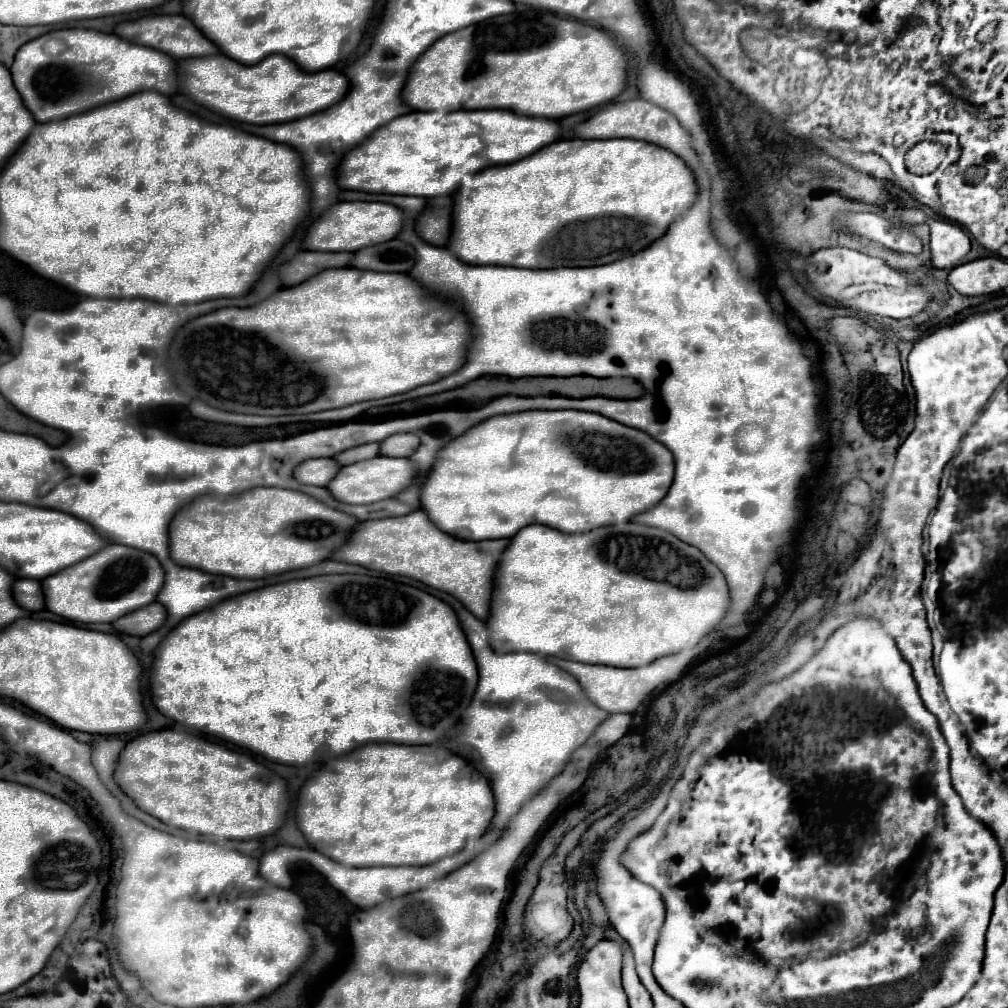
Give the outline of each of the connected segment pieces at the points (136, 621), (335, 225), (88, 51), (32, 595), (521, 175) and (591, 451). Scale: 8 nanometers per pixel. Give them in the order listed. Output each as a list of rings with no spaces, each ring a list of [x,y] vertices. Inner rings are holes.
[[[152,602],[146,608],[140,608],[132,614],[122,616],[114,622],[114,628],[132,636],[146,636],[158,630],[166,622],[166,608],[160,602]]]
[[[338,202],[320,220],[316,220],[306,236],[306,250],[322,252],[356,252],[366,246],[382,244],[398,236],[404,214],[400,208],[384,202]]]
[[[66,28],[26,42],[16,52],[10,72],[16,90],[36,122],[50,122],[122,100],[140,90],[156,90],[174,96],[178,92],[174,68],[178,68],[178,62],[172,56],[134,44],[116,34]],[[50,40],[58,44],[58,50],[48,50]]]
[[[18,578],[12,588],[14,588],[14,600],[22,608],[26,608],[30,612],[40,612],[40,610],[46,608],[42,584],[38,580],[22,580],[22,578]]]
[[[632,138],[558,140],[514,164],[466,174],[460,178],[457,189],[448,242],[450,252],[466,264],[516,268],[600,266],[630,258],[664,236],[676,216],[686,212],[698,198],[694,174],[680,156],[656,144]]]
[[[530,410],[530,412],[502,414],[502,416],[494,416],[490,420],[484,420],[478,426],[470,428],[464,436],[452,440],[446,448],[442,448],[440,454],[438,454],[438,462],[434,464],[434,468],[428,474],[426,482],[422,484],[420,502],[422,502],[422,508],[428,512],[430,520],[440,530],[444,530],[450,536],[464,538],[464,540],[512,538],[512,536],[518,534],[518,530],[522,530],[526,524],[532,524],[532,522],[546,524],[550,528],[558,528],[560,532],[566,532],[566,534],[578,534],[578,532],[588,532],[588,530],[594,530],[594,528],[600,528],[600,526],[606,526],[606,524],[626,522],[632,516],[636,516],[640,512],[646,512],[648,508],[652,508],[654,504],[658,504],[666,496],[666,492],[672,486],[672,480],[674,480],[674,456],[672,456],[672,452],[646,432],[634,430],[630,426],[614,422],[614,420],[610,420],[610,418],[602,416],[602,414],[596,414],[596,412]]]

